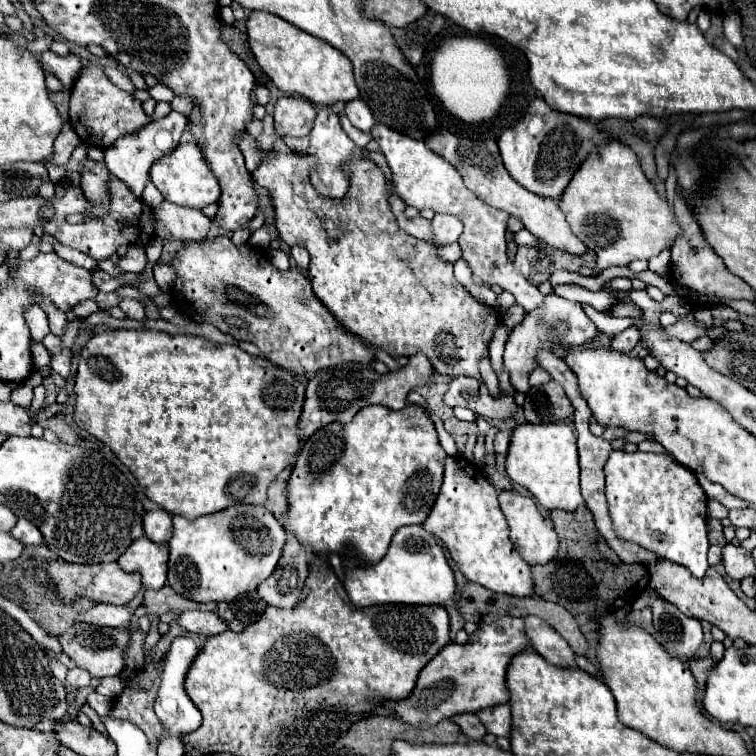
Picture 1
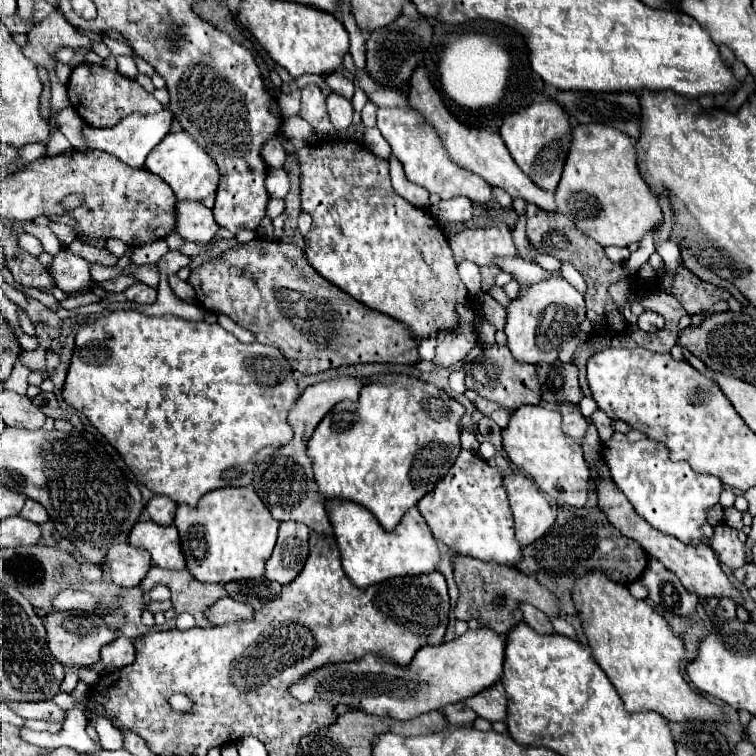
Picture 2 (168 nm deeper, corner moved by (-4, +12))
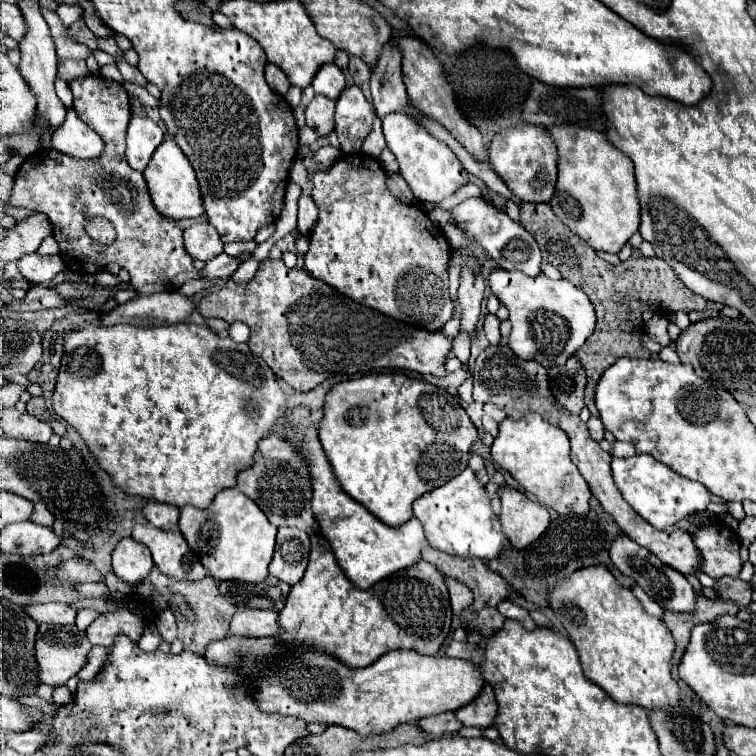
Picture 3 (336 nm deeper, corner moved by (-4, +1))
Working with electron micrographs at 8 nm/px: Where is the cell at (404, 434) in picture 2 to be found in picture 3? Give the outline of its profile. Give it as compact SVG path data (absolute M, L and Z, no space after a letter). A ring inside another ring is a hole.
M401 373L367 375L337 383L325 399L325 415L319 423L319 439L325 457L341 489L369 509L389 527L399 527L413 517L411 503L459 475L469 461L471 445L479 437L459 399L427 381L409 379Z

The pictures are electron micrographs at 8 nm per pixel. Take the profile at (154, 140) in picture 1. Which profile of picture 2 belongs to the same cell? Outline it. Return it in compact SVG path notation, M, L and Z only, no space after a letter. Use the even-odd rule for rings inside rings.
M167 108L161 110L159 114L129 114L113 128L93 128L85 124L83 136L85 136L85 144L89 144L89 150L101 150L101 152L113 154L133 168L143 168L147 154L169 134L171 120L173 120L173 114Z

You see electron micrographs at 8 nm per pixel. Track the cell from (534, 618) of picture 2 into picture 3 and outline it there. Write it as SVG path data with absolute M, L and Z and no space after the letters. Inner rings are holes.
M503 601L503 603L499 605L499 611L501 611L501 615L505 615L507 619L519 621L519 623L521 623L525 629L529 629L529 631L537 629L537 623L531 619L529 611L523 609L523 607L519 607L519 605L515 605L513 601Z

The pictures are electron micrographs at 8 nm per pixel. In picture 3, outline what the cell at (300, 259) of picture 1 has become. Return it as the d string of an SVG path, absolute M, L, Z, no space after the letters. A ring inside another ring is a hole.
M301 195L299 197L299 221L297 221L299 233L305 235L305 237L309 237L315 221L317 221L317 207L315 207L313 199Z

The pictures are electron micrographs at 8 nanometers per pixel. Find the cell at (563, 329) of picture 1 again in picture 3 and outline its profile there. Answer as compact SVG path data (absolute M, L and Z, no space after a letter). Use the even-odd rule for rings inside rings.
M495 269L489 275L489 287L509 309L511 335L507 345L525 361L537 361L547 369L565 365L595 329L595 311L589 297L567 279L553 281L547 275L529 277L521 271Z

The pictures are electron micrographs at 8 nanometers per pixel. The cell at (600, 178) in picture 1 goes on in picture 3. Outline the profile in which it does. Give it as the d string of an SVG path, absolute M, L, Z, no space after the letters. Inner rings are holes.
M551 127L551 137L557 143L559 151L559 177L557 177L557 189L553 199L549 201L553 213L581 239L585 239L595 251L607 251L607 253L619 253L621 247L629 241L631 235L639 231L641 223L641 203L637 197L637 185L633 175L633 161L615 149L605 133L599 131L585 131L581 127Z

